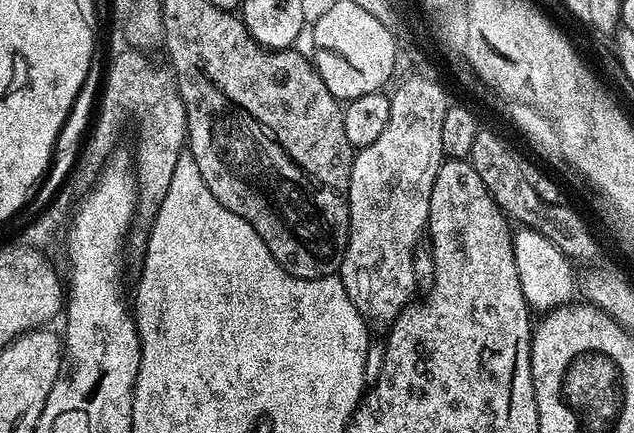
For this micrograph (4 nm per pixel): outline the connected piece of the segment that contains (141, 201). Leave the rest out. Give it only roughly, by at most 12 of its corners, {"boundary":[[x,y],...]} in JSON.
{"boundary":[[126,47],[105,70],[80,169],[97,174],[130,113],[150,101],[132,158],[136,221],[146,251],[176,159],[186,112],[165,64]]}

